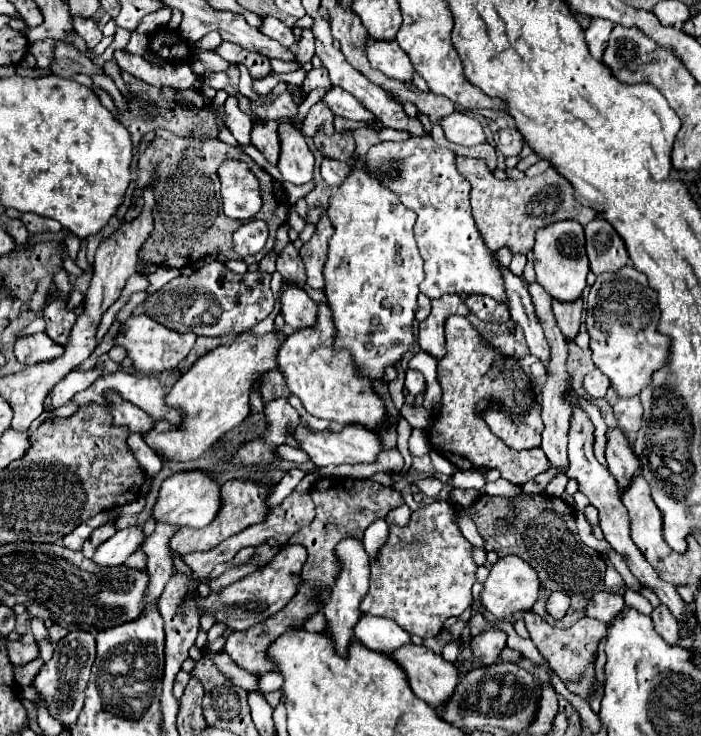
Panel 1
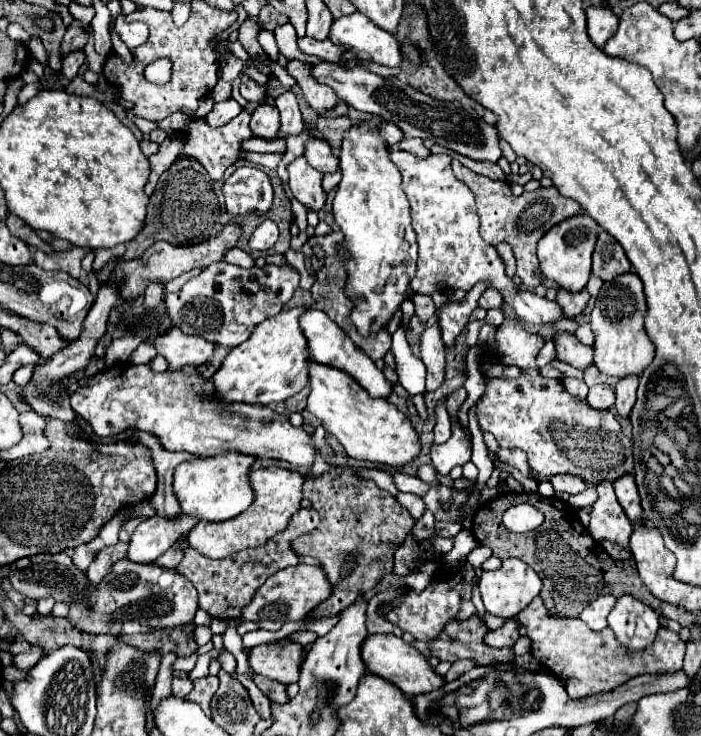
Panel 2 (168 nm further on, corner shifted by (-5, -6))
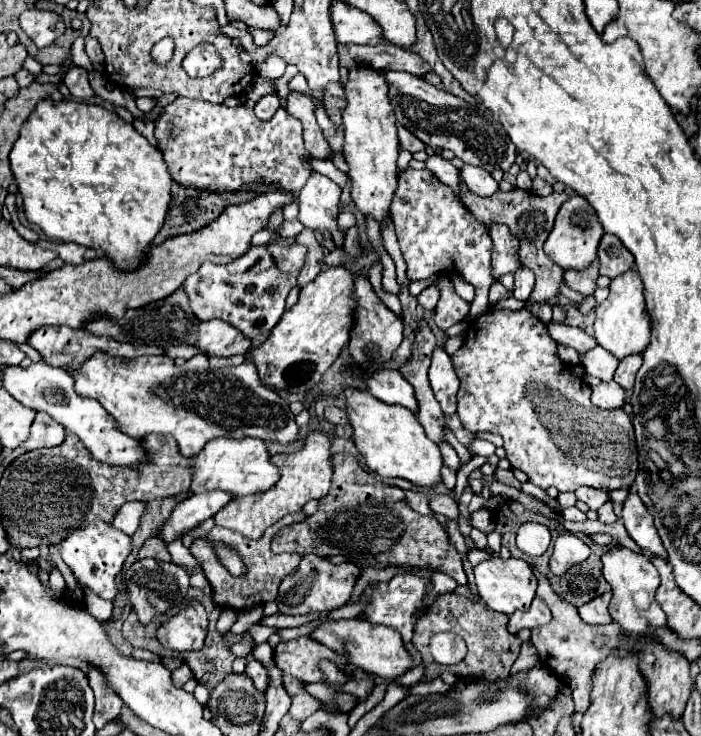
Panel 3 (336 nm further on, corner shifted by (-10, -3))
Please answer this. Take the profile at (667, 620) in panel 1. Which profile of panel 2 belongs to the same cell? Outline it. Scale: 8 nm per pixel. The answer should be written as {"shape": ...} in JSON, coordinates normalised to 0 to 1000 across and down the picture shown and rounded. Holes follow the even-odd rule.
{"shape":[[[763,811],[763,817],[757,817],[738,836],[738,841],[743,849],[749,849],[752,865],[760,871],[760,876],[757,876],[760,893],[777,909],[792,914],[797,920],[797,925],[803,925],[815,950],[829,950],[829,947],[840,947],[840,944],[849,944],[857,939],[872,939],[880,931],[889,931],[892,925],[897,925],[900,920],[914,917],[914,914],[934,914],[934,912],[960,914],[960,912],[969,912],[974,904],[977,874],[971,871],[971,865],[963,857],[957,857],[951,852],[943,852],[937,857],[937,868],[929,879],[923,879],[917,885],[920,890],[892,893],[889,879],[877,871],[877,863],[872,860],[872,855],[860,855],[860,857],[849,860],[829,841],[786,838],[783,830],[777,827],[772,811]]]}

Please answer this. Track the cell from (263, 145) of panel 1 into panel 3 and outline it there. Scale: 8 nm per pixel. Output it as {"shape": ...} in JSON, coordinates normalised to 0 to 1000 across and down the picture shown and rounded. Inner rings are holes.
{"shape":[[[379,128],[379,130],[374,130],[374,133],[365,139],[362,152],[365,152],[365,158],[368,158],[371,163],[382,163],[382,160],[388,160],[388,155],[391,155],[397,147],[399,147],[397,130],[394,130],[394,128]]]}

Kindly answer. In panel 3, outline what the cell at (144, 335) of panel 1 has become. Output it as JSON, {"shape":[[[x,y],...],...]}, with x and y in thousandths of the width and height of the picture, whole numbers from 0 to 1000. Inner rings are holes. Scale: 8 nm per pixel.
{"shape":[[[297,435],[285,440],[282,473],[294,476],[297,484],[337,484],[351,481],[359,470],[359,462],[345,459],[348,454],[337,451],[325,438]]]}

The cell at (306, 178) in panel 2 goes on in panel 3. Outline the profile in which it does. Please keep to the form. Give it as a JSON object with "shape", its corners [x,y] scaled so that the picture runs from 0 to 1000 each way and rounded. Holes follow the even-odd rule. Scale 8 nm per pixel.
{"shape":[[[445,234],[437,253],[425,264],[425,299],[454,315],[471,315],[479,337],[491,332],[491,315],[485,313],[479,296],[485,288],[485,255],[471,242]]]}

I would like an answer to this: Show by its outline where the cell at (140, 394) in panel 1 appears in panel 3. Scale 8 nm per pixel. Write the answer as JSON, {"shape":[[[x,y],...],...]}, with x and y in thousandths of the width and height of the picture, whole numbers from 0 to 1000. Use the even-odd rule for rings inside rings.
{"shape":[[[148,478],[131,481],[114,500],[103,505],[106,530],[114,538],[126,538],[140,543],[148,557],[168,573],[168,582],[194,595],[208,595],[211,590],[240,590],[245,592],[260,620],[280,620],[294,601],[311,592],[322,595],[371,595],[382,603],[417,603],[425,592],[425,579],[419,565],[408,549],[397,549],[394,530],[377,524],[365,508],[365,497],[359,492],[345,492],[342,497],[328,500],[300,500],[297,486],[288,481],[274,484],[260,497],[251,497],[240,484],[200,484],[200,486],[171,486],[154,484]]]}

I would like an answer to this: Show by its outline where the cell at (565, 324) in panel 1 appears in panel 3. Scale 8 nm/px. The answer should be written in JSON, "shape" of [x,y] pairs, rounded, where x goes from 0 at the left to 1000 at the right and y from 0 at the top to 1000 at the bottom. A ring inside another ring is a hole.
{"shape":[[[847,353],[836,367],[807,367],[805,383],[810,391],[827,397],[830,402],[842,402],[850,394],[853,378],[853,353]]]}

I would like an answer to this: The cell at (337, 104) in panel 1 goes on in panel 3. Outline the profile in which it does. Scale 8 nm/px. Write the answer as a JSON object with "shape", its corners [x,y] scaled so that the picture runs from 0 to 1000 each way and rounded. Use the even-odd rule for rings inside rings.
{"shape":[[[571,174],[568,177],[568,188],[571,188],[571,196],[573,196],[573,201],[579,201],[582,207],[599,207],[599,204],[608,204],[608,198],[605,198],[605,193],[599,193],[591,182],[585,182],[582,177],[576,177],[576,174]]]}

